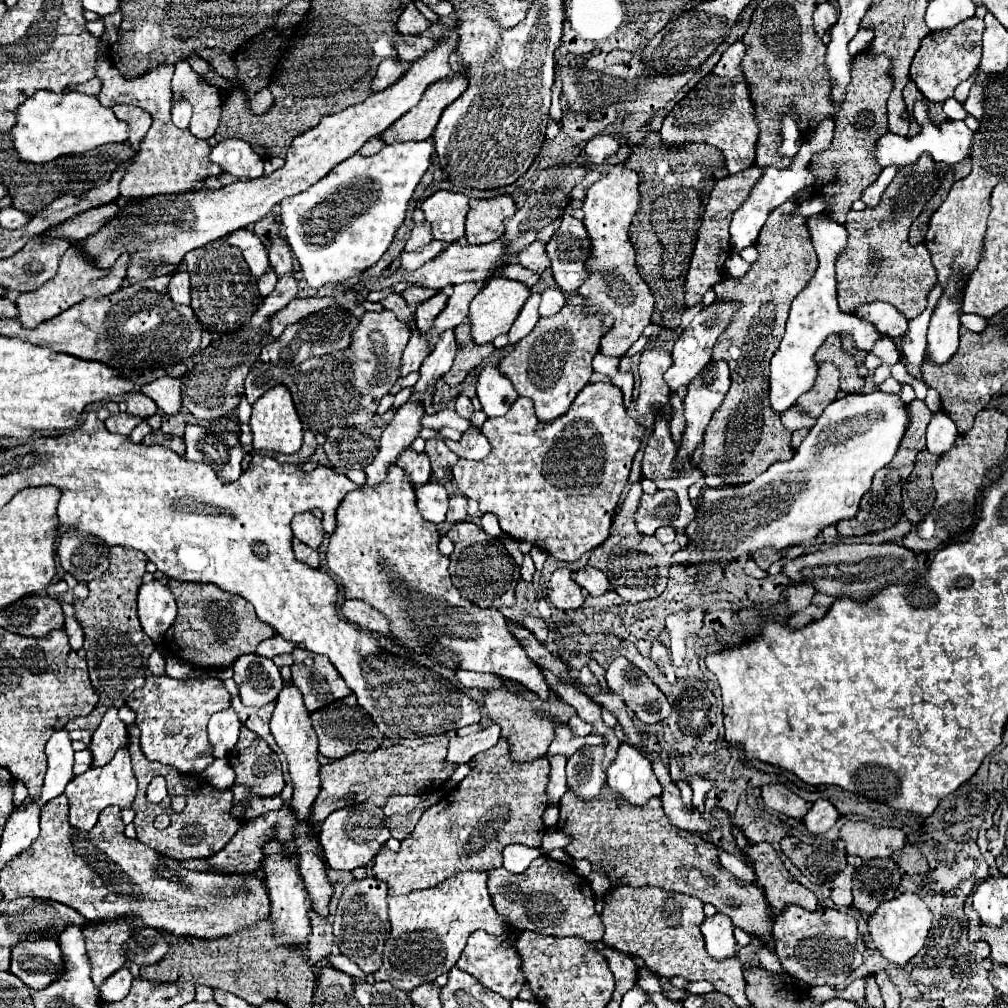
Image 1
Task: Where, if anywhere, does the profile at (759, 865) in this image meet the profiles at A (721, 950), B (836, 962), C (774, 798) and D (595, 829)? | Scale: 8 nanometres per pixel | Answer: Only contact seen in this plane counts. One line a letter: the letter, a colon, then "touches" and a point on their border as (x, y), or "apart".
A: apart
B: touches (799, 906)
C: apart
D: touches (762, 891)

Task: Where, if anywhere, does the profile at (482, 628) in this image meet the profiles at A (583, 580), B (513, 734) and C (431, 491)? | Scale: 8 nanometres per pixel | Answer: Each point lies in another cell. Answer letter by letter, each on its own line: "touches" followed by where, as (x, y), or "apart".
A: apart
B: touches (529, 689)
C: touches (419, 511)

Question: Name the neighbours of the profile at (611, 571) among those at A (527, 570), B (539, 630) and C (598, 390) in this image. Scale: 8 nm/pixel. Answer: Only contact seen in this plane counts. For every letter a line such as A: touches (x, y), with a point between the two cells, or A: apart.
A: apart
B: apart
C: touches (607, 537)

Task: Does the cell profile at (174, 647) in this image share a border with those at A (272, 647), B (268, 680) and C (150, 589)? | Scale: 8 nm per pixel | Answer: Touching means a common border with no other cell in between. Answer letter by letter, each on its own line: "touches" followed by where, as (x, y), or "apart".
A: touches (262, 641)
B: touches (241, 655)
C: touches (175, 604)

